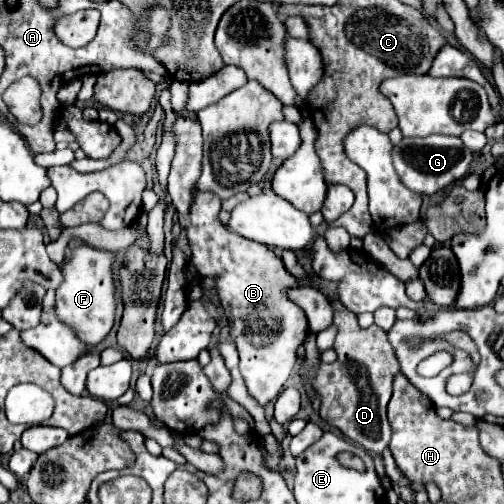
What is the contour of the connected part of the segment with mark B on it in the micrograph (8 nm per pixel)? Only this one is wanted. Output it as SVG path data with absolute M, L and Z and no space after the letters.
M194 193L188 225L192 265L202 277L216 281L218 299L230 319L230 335L240 353L240 373L248 393L260 405L266 405L278 399L296 363L296 349L308 335L308 321L304 311L284 295L284 289L294 287L296 281L286 271L282 259L270 247L226 229L216 217L216 211L220 211L220 199L216 195Z

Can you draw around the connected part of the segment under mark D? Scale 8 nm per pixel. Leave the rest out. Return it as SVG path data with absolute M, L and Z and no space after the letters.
M334 311L332 325L338 329L334 343L338 361L332 365L320 365L314 379L314 389L322 395L320 417L326 423L338 427L350 441L358 443L376 457L390 441L386 405L392 397L392 383L400 373L400 363L388 341L388 335L376 325L372 325L370 329L360 329L352 311Z

